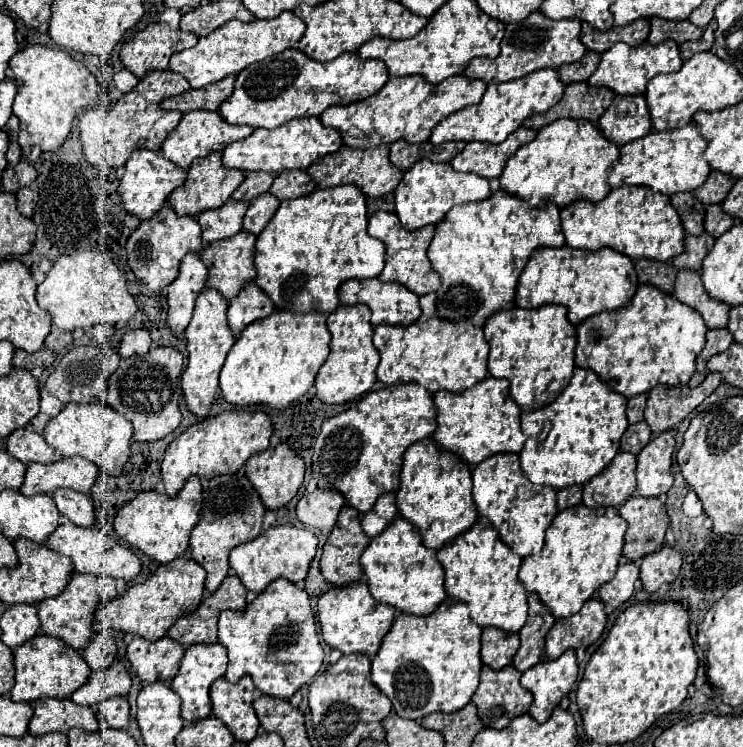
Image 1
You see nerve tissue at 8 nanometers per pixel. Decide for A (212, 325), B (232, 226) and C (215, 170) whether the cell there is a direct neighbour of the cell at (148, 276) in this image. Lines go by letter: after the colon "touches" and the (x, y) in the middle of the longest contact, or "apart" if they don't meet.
A: apart
B: touches (201, 230)
C: touches (177, 213)

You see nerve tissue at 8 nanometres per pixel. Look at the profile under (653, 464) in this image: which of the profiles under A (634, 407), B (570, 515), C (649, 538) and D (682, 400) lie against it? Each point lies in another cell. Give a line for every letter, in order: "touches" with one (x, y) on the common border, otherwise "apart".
A: apart
B: apart
C: touches (646, 497)
D: touches (664, 430)

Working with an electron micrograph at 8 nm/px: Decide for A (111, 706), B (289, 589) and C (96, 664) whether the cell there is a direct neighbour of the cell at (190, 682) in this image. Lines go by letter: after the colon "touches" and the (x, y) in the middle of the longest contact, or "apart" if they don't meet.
A: apart
B: touches (227, 655)
C: apart

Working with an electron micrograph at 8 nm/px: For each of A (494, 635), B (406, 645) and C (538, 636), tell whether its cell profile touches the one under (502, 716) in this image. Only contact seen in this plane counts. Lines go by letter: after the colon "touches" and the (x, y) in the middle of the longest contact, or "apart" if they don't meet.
A: touches (497, 669)
B: touches (478, 684)
C: touches (516, 668)

